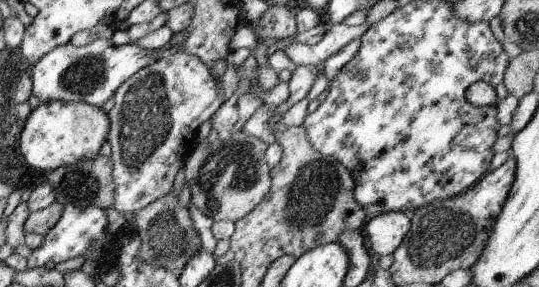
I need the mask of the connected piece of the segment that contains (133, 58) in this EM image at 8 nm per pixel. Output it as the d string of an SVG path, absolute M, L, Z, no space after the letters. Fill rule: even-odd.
M96 38L86 46L76 47L72 44L56 46L43 54L38 62L28 69L31 78L31 94L40 103L60 100L63 102L86 102L100 107L108 98L114 95L118 86L134 72L146 67L151 62L150 51L144 50L132 43L114 46L110 40Z

